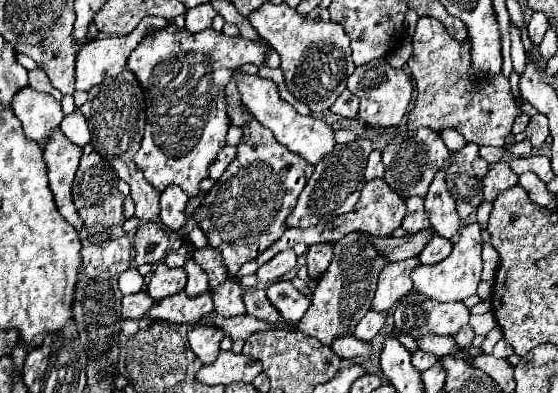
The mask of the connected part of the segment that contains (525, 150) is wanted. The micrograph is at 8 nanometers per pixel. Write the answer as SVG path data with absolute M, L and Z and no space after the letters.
M525 139L525 141L521 141L521 143L513 143L513 145L507 145L505 149L507 151L511 151L513 155L517 155L517 157L527 157L527 155L531 155L531 143Z

